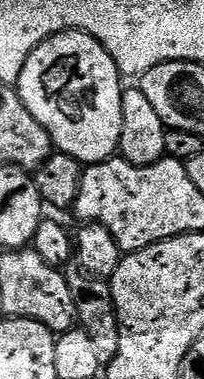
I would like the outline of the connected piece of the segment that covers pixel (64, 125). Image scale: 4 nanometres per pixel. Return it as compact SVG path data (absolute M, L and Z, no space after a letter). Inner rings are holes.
M66 30L52 36L35 48L20 72L16 89L24 108L44 124L48 136L54 141L55 151L72 156L83 164L107 162L118 154L122 131L122 91L124 76L116 68L112 56L92 36L83 30Z

